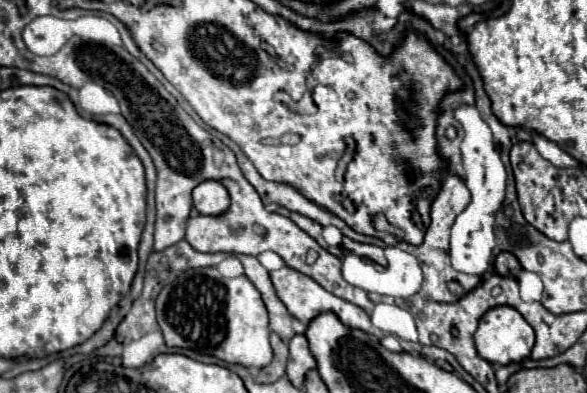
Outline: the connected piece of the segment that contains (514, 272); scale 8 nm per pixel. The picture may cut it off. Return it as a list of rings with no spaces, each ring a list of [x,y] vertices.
[[[502,251],[494,261],[494,269],[496,269],[496,273],[500,273],[504,277],[518,277],[518,273],[522,271],[522,265],[518,263],[518,259],[512,253]]]

